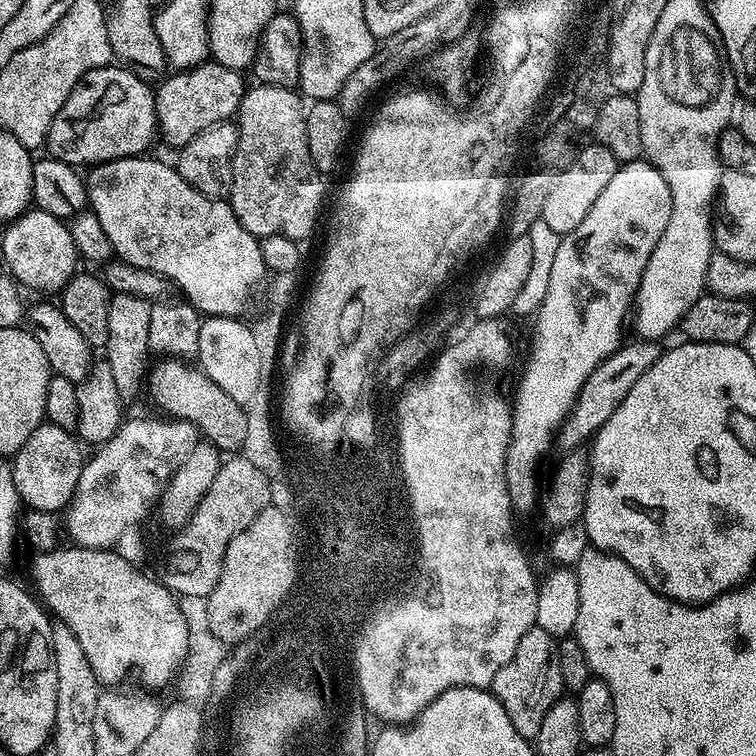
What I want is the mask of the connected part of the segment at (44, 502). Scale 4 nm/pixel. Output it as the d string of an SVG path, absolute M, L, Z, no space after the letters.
M47 422L39 424L26 438L26 446L11 457L12 477L21 501L37 512L55 512L67 509L78 486L78 478L84 469L85 453L80 453L82 444L73 433Z

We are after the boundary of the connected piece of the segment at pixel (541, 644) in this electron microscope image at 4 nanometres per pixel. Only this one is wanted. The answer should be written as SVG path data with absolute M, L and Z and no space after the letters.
M537 627L526 630L514 650L514 658L510 658L510 662L494 674L490 691L502 710L506 710L506 718L510 718L514 730L530 742L535 741L542 718L546 718L546 710L550 710L550 706L565 695L558 644L553 636Z

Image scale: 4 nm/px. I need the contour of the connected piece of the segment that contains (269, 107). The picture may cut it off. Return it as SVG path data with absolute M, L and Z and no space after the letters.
M257 83L255 87L245 91L240 110L234 117L238 135L236 152L232 156L230 203L238 222L242 222L252 236L284 235L288 239L304 242L316 228L316 219L324 204L325 180L310 158L310 146L304 133L306 104L293 89L262 83Z

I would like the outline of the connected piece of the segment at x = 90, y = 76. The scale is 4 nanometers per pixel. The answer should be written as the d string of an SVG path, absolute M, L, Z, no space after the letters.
M109 66L95 68L86 73L83 81L66 98L62 110L54 118L48 131L46 152L53 160L61 160L73 166L105 164L108 160L121 160L127 156L147 153L148 143L157 135L156 98L149 81L138 78L128 68Z

